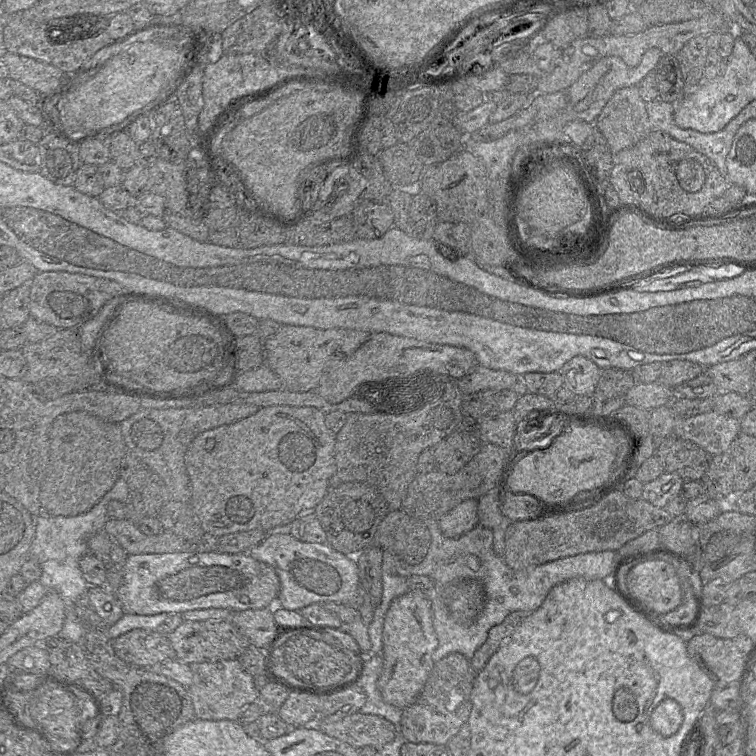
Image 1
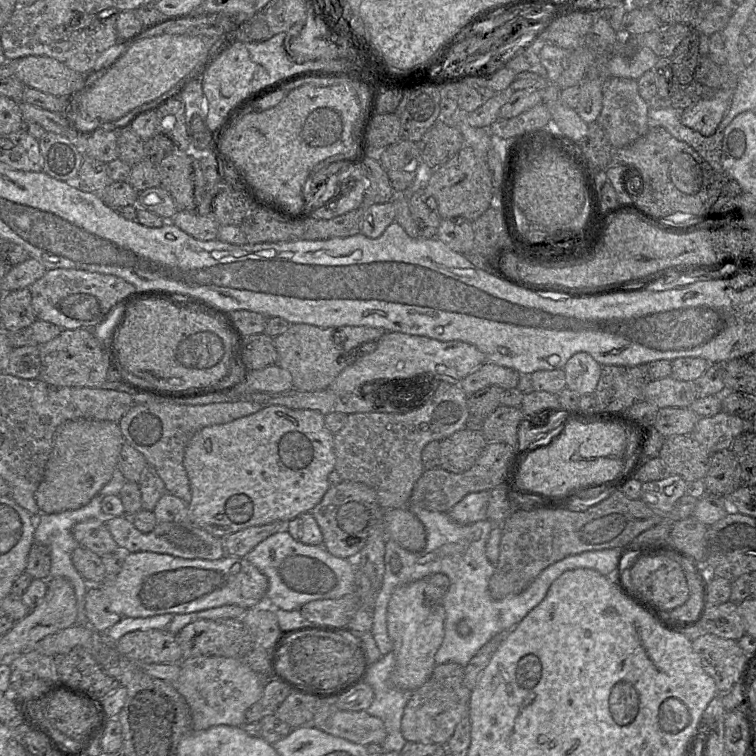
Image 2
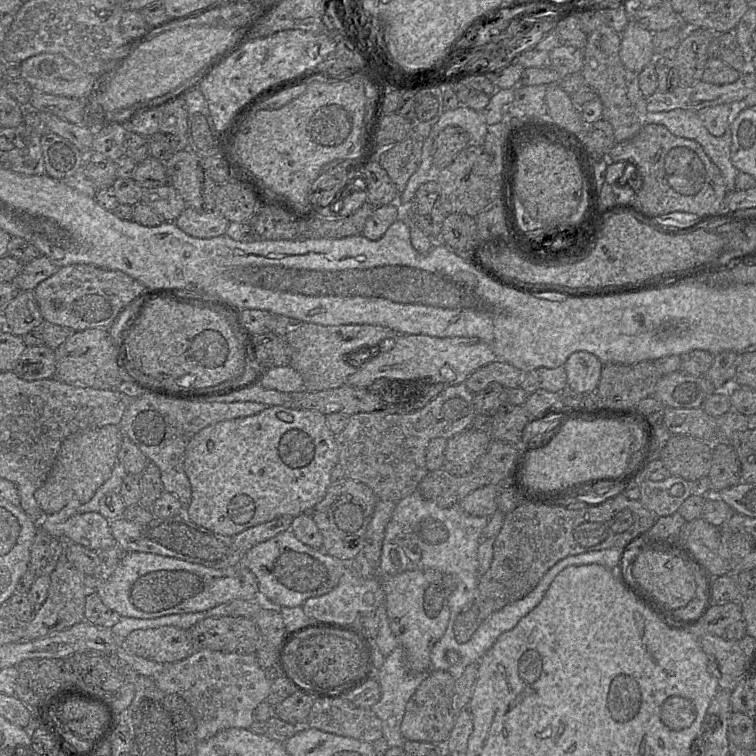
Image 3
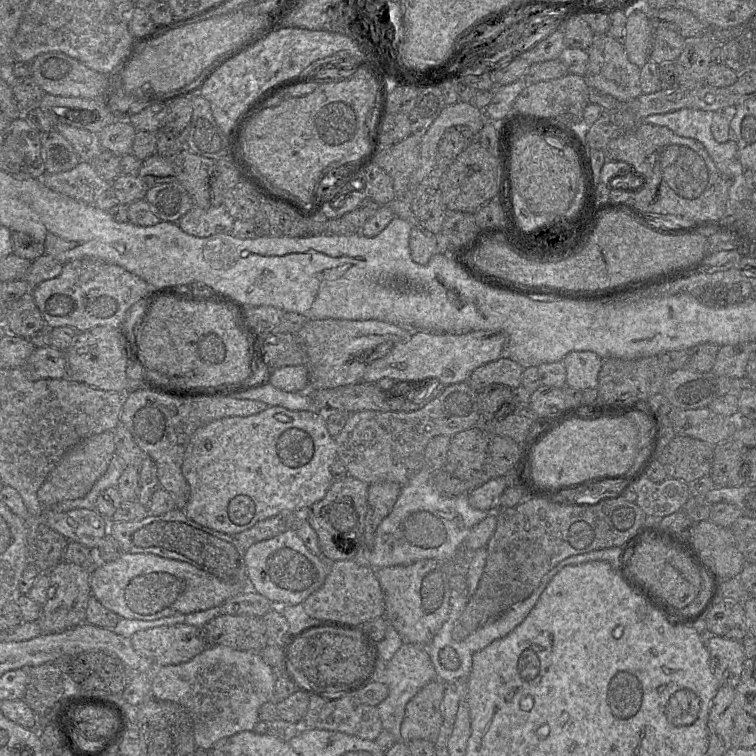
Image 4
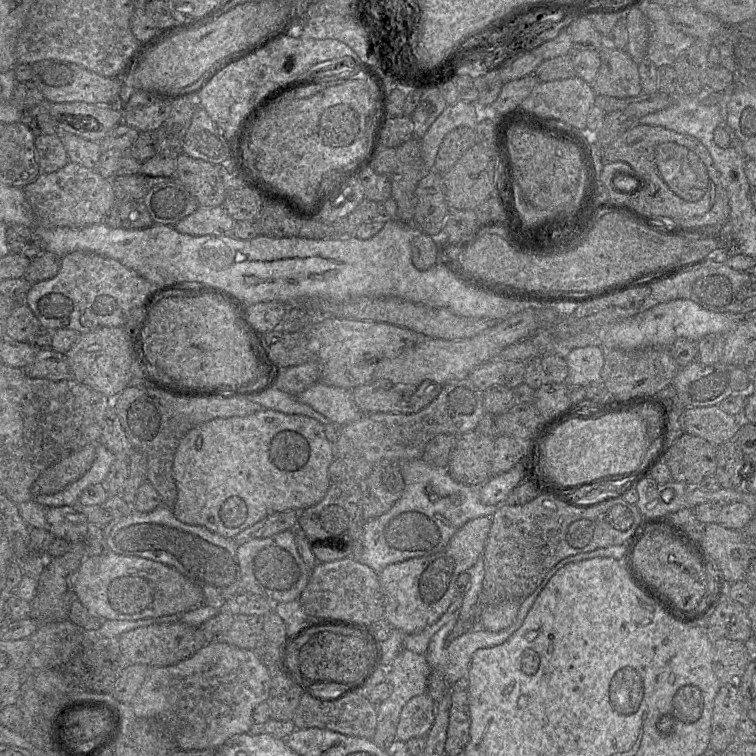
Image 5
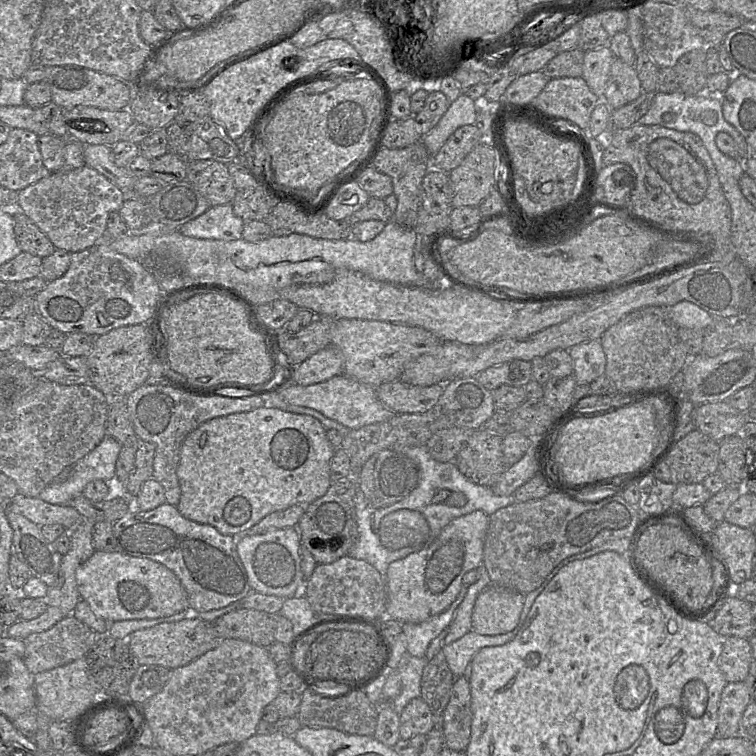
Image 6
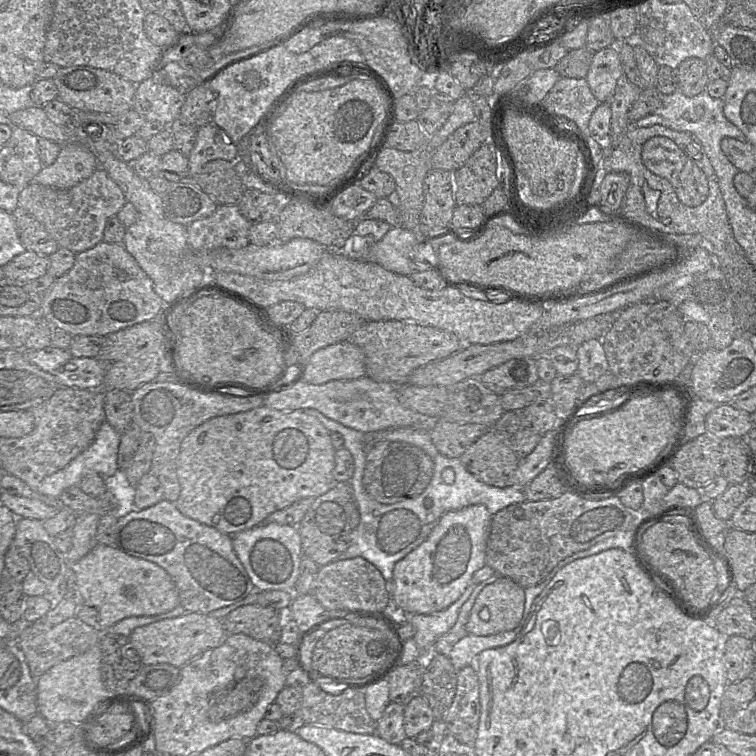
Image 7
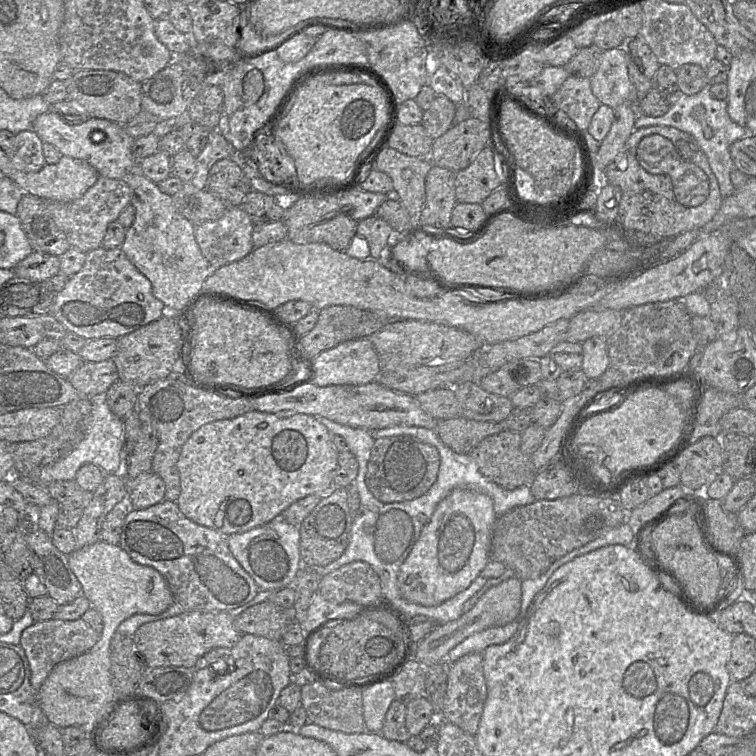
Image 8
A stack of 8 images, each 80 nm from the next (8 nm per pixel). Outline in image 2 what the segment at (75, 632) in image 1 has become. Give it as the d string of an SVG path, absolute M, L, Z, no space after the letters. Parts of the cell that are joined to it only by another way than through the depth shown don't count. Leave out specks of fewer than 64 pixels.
M116 468L113 472L111 480L102 487L102 489L87 503L85 506L75 509L67 510L54 514L40 514L35 516L35 532L34 541L36 543L46 546L50 552L51 567L50 578L63 577L66 578L73 586L76 605L77 605L77 622L75 625L87 625L87 618L85 612L85 594L87 588L90 586L83 577L79 574L72 563L72 553L79 546L72 534L72 528L75 524L92 519L103 518L101 511L101 502L104 497L108 495L119 495L121 489L126 483L126 479L121 471Z

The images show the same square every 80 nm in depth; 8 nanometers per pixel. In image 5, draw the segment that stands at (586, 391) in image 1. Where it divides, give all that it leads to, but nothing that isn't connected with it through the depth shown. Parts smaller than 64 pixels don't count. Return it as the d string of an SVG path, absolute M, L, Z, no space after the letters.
M585 346L564 353L568 365L566 382L569 385L587 386L591 382L601 380L604 365L602 348Z

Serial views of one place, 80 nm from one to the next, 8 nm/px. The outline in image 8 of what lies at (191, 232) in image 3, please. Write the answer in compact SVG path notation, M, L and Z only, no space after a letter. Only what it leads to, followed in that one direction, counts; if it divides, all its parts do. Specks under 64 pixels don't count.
M227 206L223 216L195 224L195 238L211 269L240 260L254 248L253 222L239 206Z

